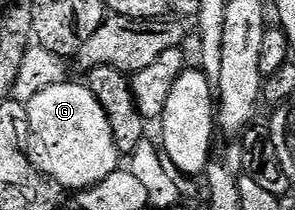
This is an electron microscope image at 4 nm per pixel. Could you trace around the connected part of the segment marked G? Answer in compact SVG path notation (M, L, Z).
M68 80L45 88L26 104L26 108L26 125L31 125L43 149L42 165L64 191L87 190L120 169L121 155L115 141L115 129L111 127L111 119L104 112L103 105L86 84L79 83L78 86L74 80Z

